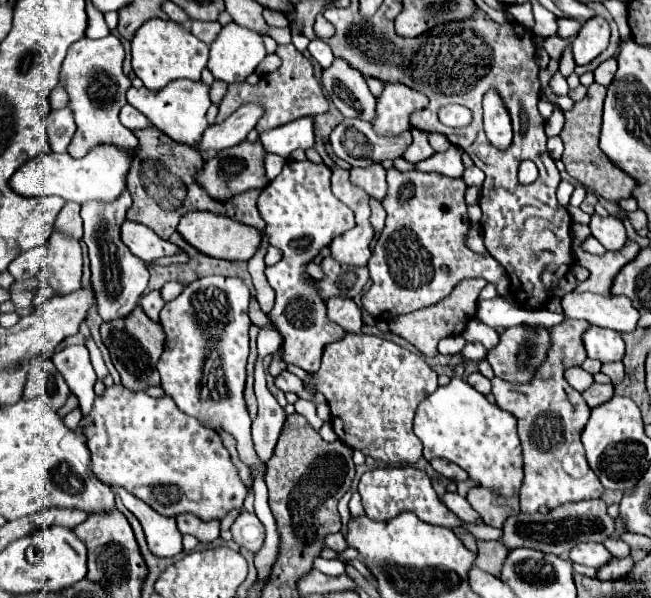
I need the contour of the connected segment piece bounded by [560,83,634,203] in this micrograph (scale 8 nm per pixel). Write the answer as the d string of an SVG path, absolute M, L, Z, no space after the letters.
M592 83L588 87L588 95L582 101L578 101L572 107L572 111L564 113L566 123L564 123L564 129L560 133L560 137L564 141L562 161L564 161L570 177L580 181L584 187L592 189L596 195L600 195L612 203L618 203L620 199L626 199L632 195L634 181L618 165L612 165L612 161L608 161L608 157L604 157L604 153L600 153L598 139L600 139L600 121L602 121L604 97L606 97L606 87Z

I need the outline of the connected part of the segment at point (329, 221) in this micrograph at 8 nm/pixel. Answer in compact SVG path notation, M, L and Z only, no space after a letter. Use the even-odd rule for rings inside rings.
M288 159L282 173L270 181L258 197L258 209L266 221L270 245L284 253L280 263L266 269L266 279L276 291L276 305L268 317L284 339L284 361L302 367L306 373L318 371L324 347L346 335L342 327L326 317L326 305L316 289L306 281L308 273L304 271L304 265L310 263L322 247L330 245L334 237L356 225L352 209L334 197L330 189L330 173L332 169L324 163L316 165L308 159Z

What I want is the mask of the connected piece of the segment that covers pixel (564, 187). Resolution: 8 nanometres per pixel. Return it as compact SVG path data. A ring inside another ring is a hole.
M560 181L556 195L558 195L558 201L560 201L562 207L568 207L568 205L570 205L570 197L572 197L572 193L574 193L574 185L568 183L568 181Z

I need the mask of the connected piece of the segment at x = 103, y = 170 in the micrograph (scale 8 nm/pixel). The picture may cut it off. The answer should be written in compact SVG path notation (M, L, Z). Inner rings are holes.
M96 145L82 159L74 159L70 153L54 153L48 151L26 165L22 165L12 181L12 189L22 197L40 197L40 195L58 195L66 201L74 201L84 205L86 201L114 201L126 189L128 169L132 165L132 157L136 157L138 147L120 149L116 145Z

